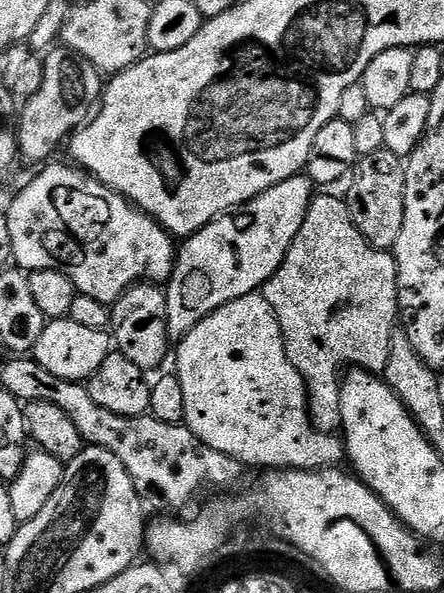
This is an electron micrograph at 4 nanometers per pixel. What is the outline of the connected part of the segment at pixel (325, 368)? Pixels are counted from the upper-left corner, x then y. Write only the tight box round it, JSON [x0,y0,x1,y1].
[260,194,400,435]

